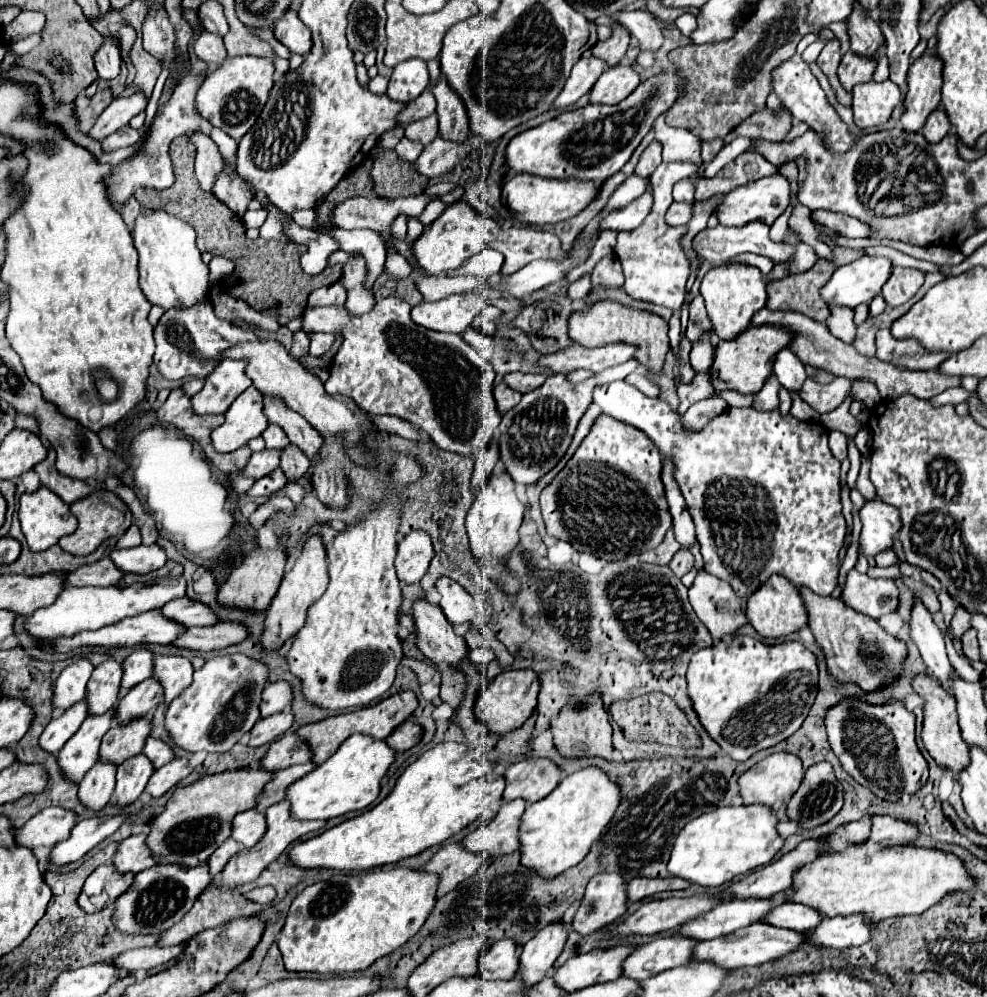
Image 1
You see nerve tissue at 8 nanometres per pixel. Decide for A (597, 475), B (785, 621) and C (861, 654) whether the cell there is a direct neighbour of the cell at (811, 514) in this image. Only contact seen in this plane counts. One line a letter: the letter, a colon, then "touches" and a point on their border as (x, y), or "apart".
A: touches (639, 429)
B: touches (770, 577)
C: touches (815, 592)

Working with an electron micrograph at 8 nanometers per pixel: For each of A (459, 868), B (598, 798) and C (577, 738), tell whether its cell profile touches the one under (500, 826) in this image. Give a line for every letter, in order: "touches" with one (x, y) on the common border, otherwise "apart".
A: touches (473, 852)
B: touches (519, 828)
C: apart

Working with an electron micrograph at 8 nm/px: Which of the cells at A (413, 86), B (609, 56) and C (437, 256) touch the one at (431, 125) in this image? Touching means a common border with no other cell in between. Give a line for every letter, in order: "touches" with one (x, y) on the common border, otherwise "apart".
A: apart
B: apart
C: apart

